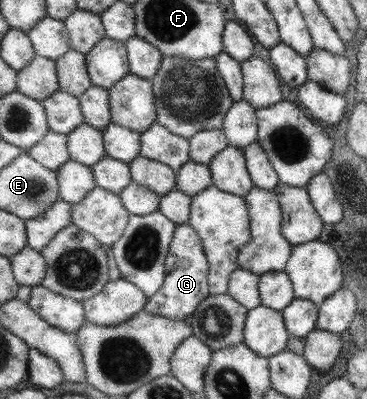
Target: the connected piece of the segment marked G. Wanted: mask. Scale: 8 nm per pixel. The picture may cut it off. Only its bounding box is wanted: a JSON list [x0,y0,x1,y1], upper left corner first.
[144,223,210,320]

